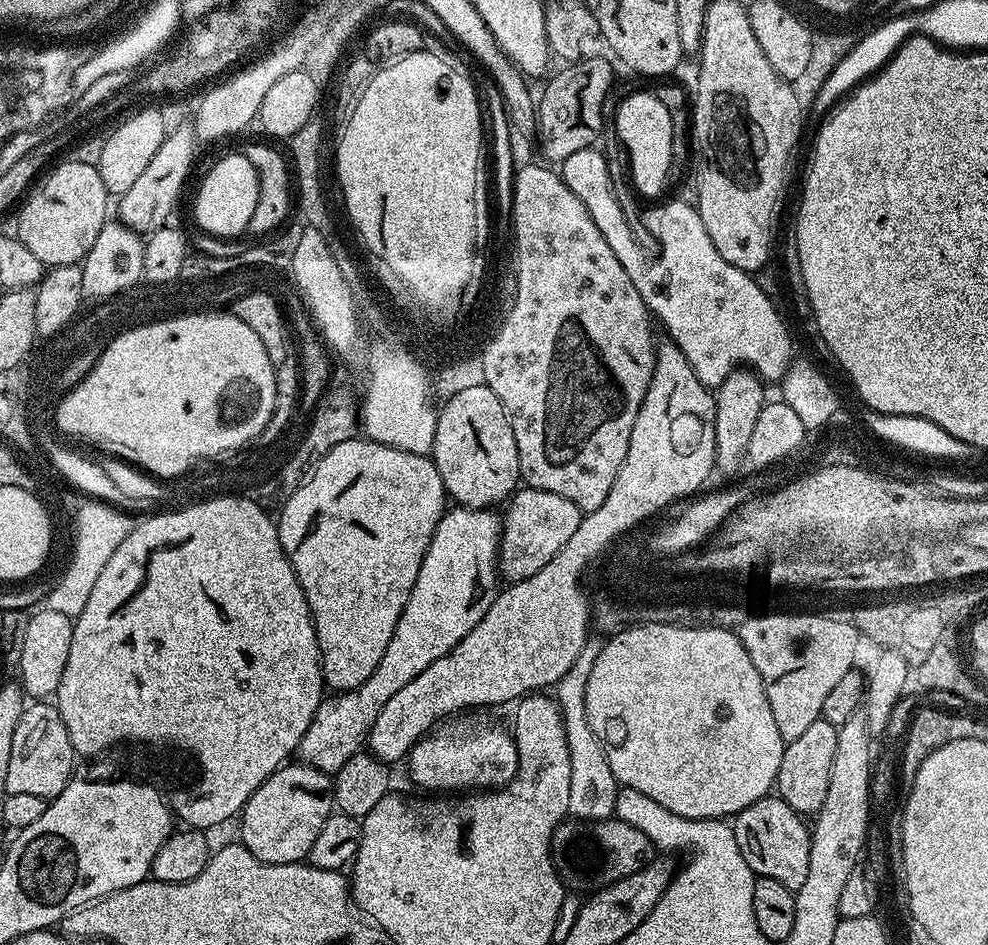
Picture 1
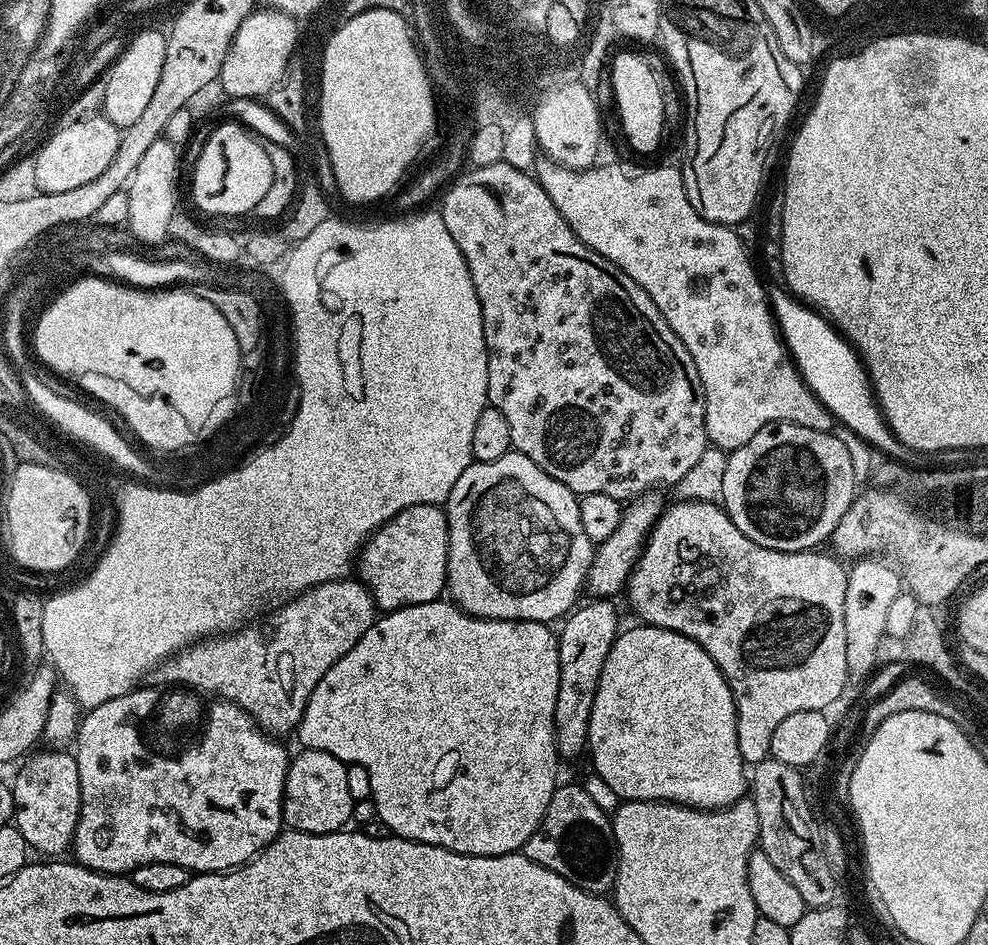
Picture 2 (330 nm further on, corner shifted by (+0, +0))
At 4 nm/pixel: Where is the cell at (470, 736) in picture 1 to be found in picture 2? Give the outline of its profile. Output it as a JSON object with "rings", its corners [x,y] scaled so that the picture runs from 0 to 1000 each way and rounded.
{"rings":[[[453,633],[427,637],[423,641],[411,641],[398,648],[388,649],[374,662],[374,667],[370,667],[370,671],[366,671],[366,675],[362,675],[362,679],[358,679],[358,684],[354,684],[354,688],[350,688],[350,692],[346,692],[346,696],[342,696],[342,701],[338,701],[338,705],[334,705],[334,709],[330,709],[330,713],[326,713],[326,722],[322,722],[322,726],[318,726],[318,734],[314,734],[314,743],[310,743],[310,751],[304,761],[302,771],[302,780],[304,779],[306,785],[304,787],[308,792],[321,792],[329,795],[330,798],[336,798],[338,802],[344,803],[350,810],[370,811],[370,819],[374,819],[374,836],[377,837],[374,846],[381,850],[382,865],[387,870],[391,870],[393,879],[398,885],[406,885],[408,889],[421,889],[424,893],[438,893],[469,906],[511,906],[513,902],[526,902],[536,887],[536,883],[540,883],[540,878],[549,870],[549,866],[553,861],[553,853],[557,853],[557,844],[563,839],[565,833],[563,820],[567,817],[567,808],[569,810],[569,801],[563,795],[563,774],[561,772],[561,747],[565,743],[565,717],[567,716],[567,679],[564,670],[558,669],[559,667],[556,661],[549,658],[493,656],[477,652]]]}

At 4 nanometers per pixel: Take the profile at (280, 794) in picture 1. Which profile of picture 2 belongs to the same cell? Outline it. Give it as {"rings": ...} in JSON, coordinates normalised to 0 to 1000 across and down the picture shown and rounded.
{"rings":[[[308,792],[304,798],[295,803],[291,810],[289,828],[287,829],[286,866],[287,872],[299,880],[326,883],[338,881],[349,877],[356,867],[359,848],[354,844],[351,834],[351,810],[336,798],[321,792]]]}

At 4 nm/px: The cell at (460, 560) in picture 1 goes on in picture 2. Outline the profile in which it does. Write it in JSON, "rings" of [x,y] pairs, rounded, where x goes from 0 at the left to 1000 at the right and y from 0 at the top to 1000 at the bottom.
{"rings":[[[517,476],[500,488],[479,489],[460,510],[451,541],[451,626],[472,650],[558,661],[584,642],[601,583],[589,557],[587,530],[532,480]]]}

